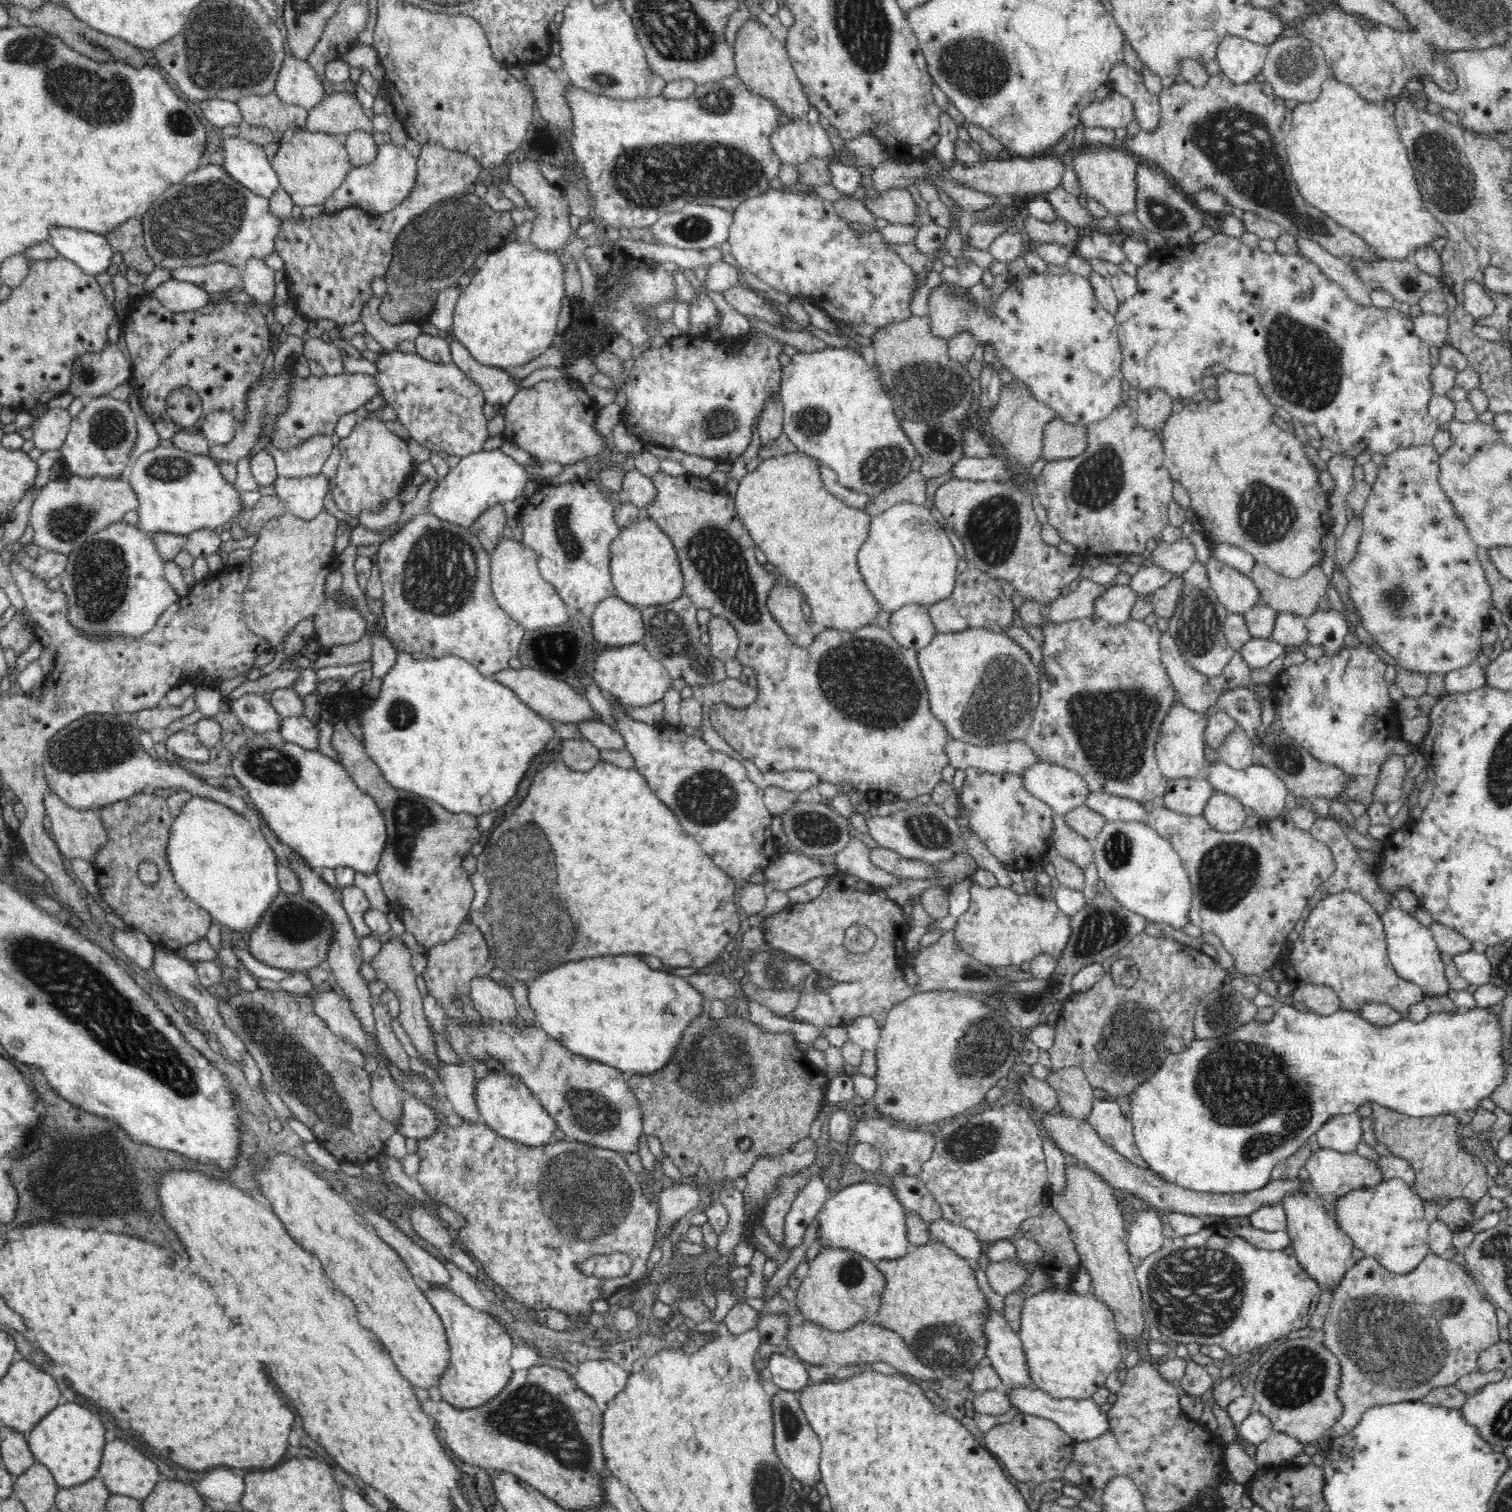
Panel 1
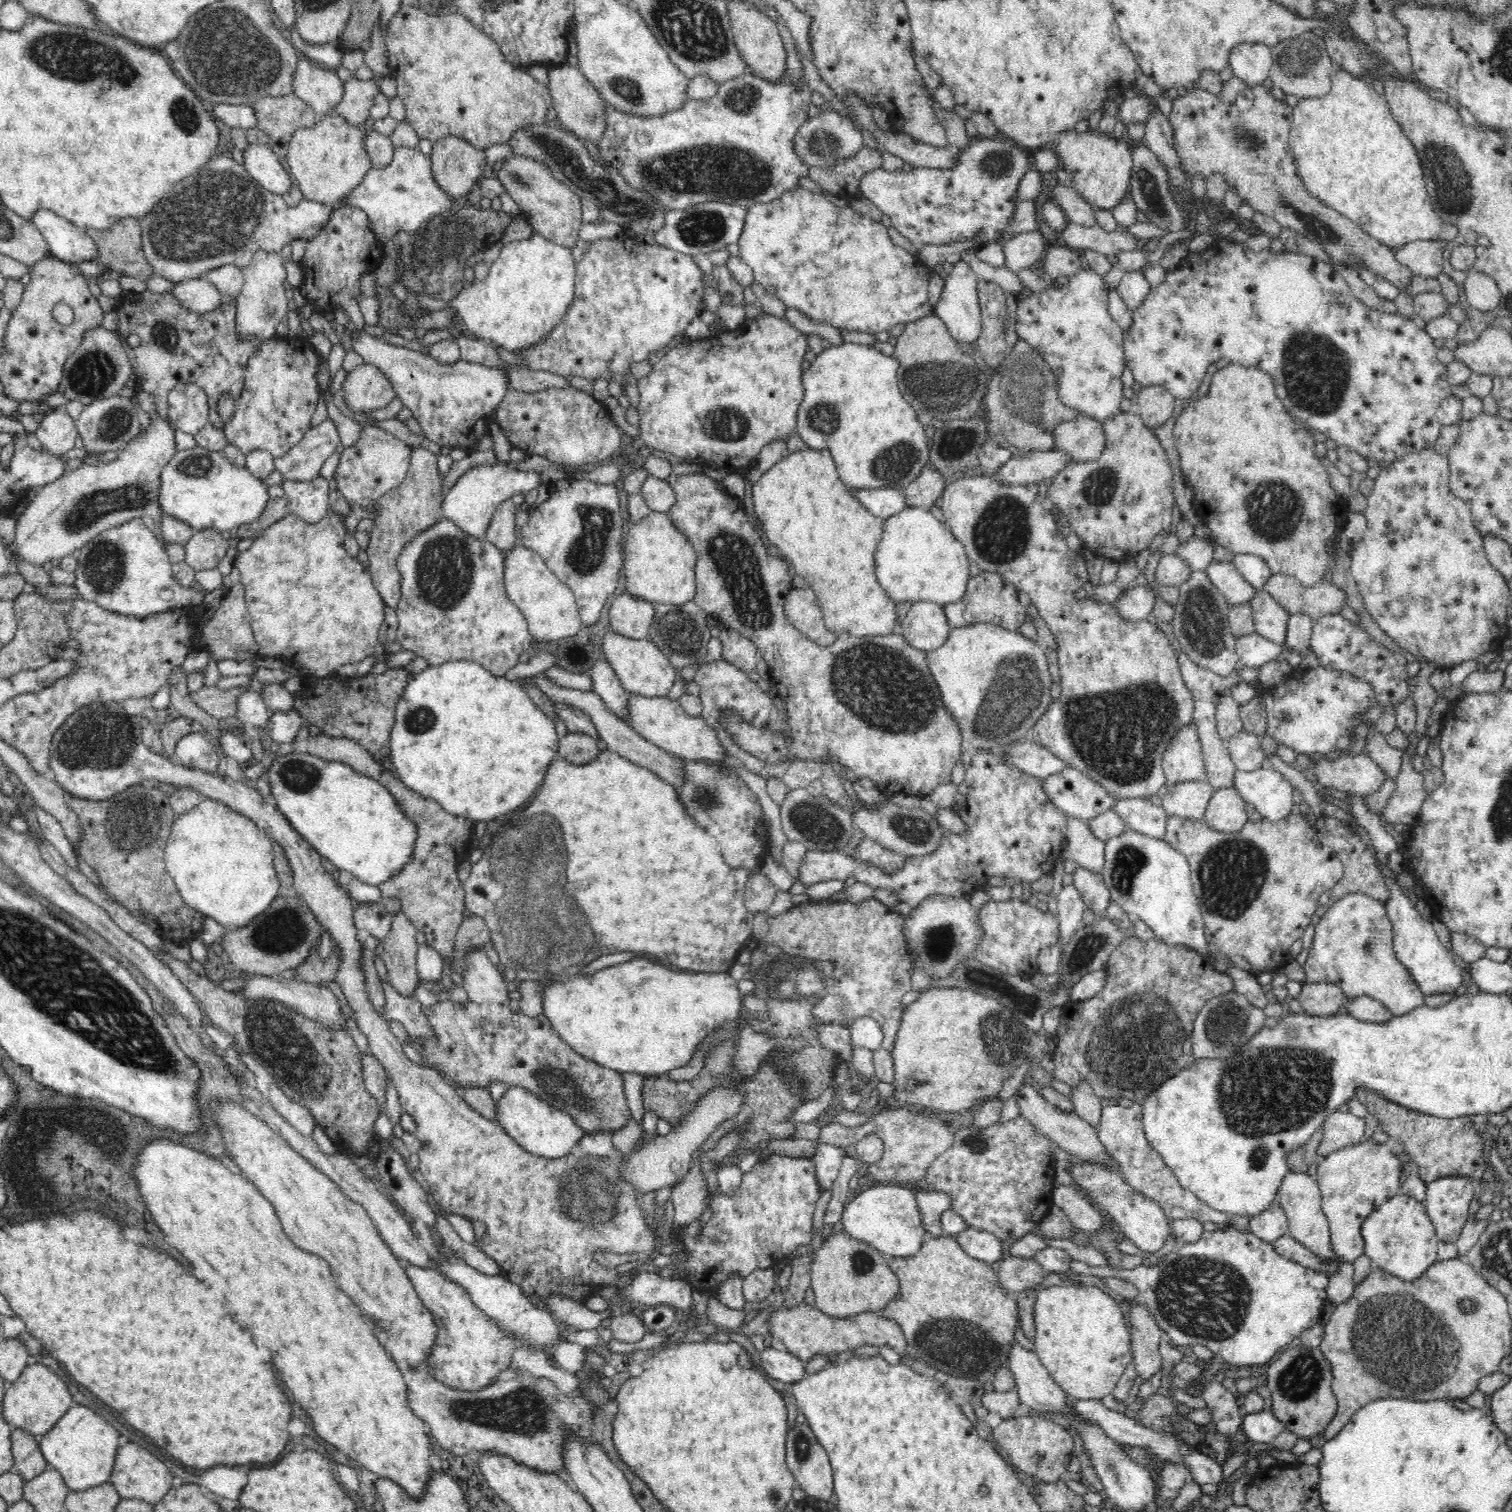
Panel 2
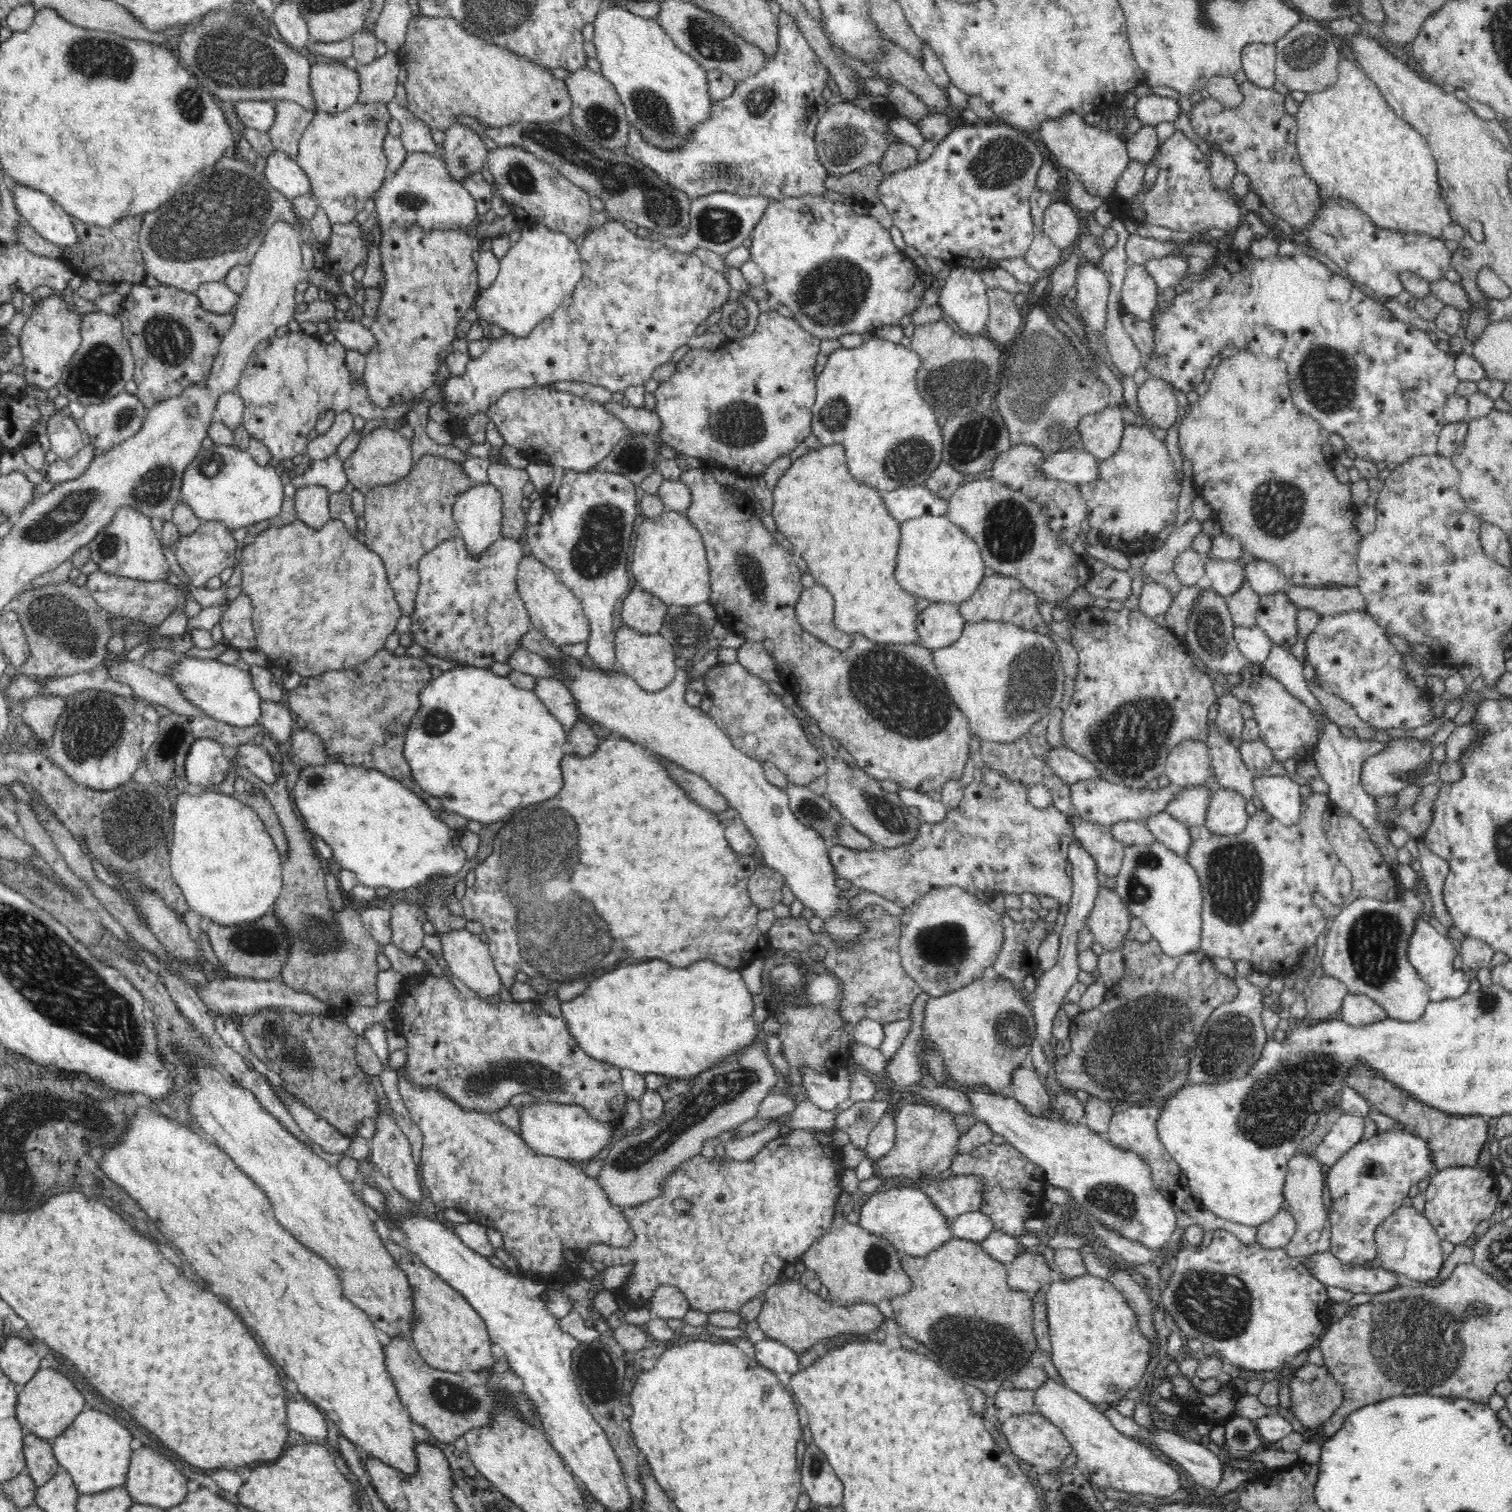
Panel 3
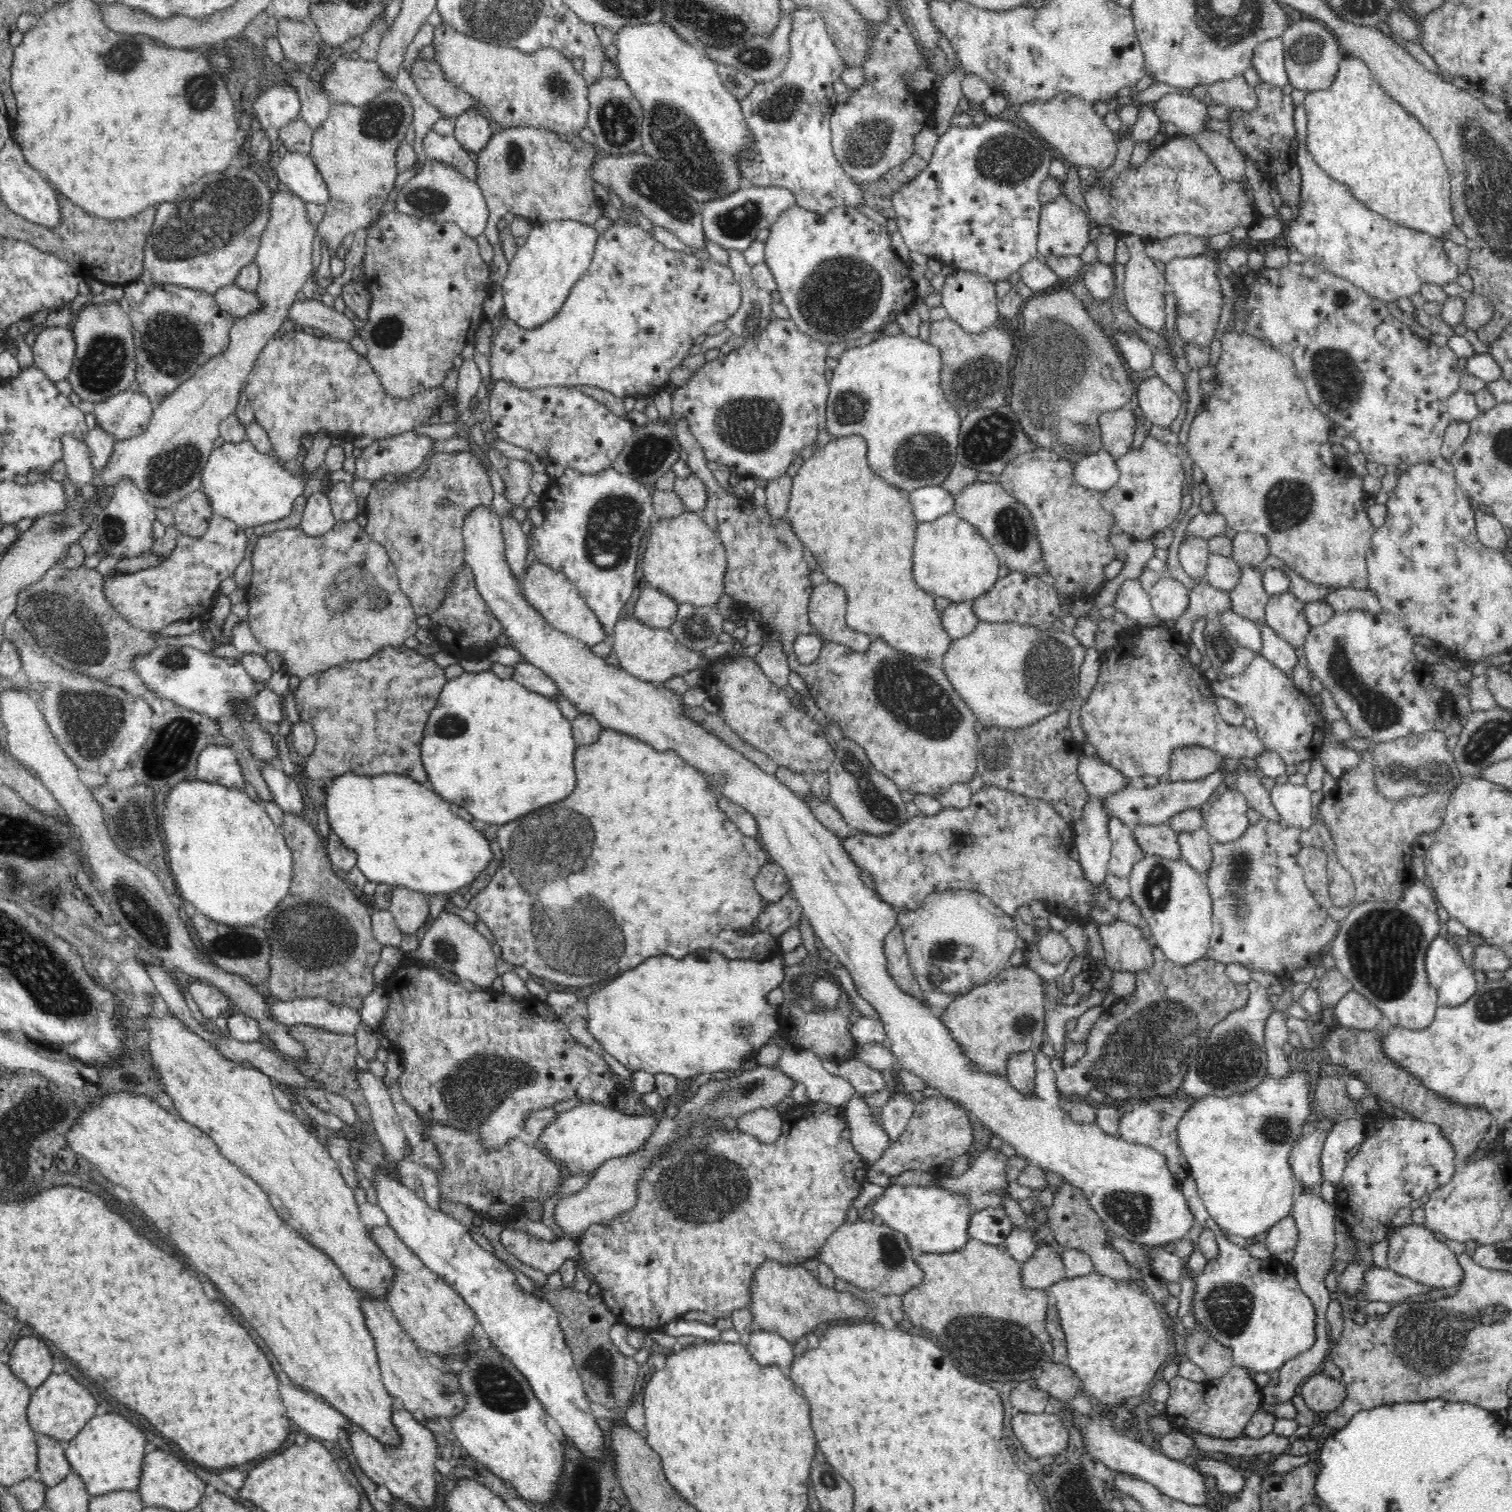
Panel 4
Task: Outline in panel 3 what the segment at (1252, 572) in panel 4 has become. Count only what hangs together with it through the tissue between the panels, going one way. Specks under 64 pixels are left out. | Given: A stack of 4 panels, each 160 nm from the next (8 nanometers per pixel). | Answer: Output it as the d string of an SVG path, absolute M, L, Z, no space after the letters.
M1245 579L1238 591L1226 599L1234 625L1244 627L1256 625L1257 605L1260 597L1250 586L1248 579Z

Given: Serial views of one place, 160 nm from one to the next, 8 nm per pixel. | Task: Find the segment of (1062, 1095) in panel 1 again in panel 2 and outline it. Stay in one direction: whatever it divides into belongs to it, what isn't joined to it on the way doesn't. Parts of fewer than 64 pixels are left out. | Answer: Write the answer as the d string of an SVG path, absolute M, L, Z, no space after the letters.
M1086 1081L1074 1086L1071 1096L1064 1101L1069 1111L1076 1113L1082 1120L1089 1122L1093 1127L1098 1127L1104 1103L1105 1101L1097 1096L1093 1087Z

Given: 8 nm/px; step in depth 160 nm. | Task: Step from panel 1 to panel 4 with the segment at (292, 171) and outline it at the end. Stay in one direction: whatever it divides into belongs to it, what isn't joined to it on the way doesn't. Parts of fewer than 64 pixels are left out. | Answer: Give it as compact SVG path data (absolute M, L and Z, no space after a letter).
M393 88L380 92L368 106L332 104L324 124L313 130L309 158L328 185L329 196L325 216L316 232L326 240L333 262L336 259L334 252L342 245L342 240L358 228L366 228L373 222L374 202L386 201L394 190L399 173L396 169L396 150L413 120L412 102L401 91Z

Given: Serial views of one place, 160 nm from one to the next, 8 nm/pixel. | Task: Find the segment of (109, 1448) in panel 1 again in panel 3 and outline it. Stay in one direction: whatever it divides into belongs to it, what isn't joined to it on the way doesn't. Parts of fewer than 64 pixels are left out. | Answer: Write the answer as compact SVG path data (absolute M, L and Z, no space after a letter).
M140 1448L134 1450L128 1464L128 1474L124 1480L124 1487L132 1497L133 1502L154 1505L168 1509L184 1500L188 1494L187 1479L176 1468L174 1462L170 1462L166 1456L152 1448Z

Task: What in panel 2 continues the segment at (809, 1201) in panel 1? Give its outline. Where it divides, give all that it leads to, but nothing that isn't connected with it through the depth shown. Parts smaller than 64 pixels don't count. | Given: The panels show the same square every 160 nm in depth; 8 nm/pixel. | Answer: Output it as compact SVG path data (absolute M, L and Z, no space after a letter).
M818 1143L812 1161L816 1165L816 1177L818 1185L822 1189L831 1189L836 1180L844 1151L841 1147L828 1143Z

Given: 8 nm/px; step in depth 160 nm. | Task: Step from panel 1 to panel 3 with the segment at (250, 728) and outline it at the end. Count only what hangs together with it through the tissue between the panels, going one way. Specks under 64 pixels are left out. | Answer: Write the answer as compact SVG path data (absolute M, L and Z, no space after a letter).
M184 658L172 667L172 680L184 699L203 709L208 717L237 727L256 725L261 718L262 698L252 682L251 674L232 664L216 659Z

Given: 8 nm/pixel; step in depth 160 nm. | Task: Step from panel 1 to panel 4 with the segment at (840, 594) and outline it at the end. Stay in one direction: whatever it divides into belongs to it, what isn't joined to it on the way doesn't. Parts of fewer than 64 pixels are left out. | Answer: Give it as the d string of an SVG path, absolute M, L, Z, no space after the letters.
M856 435L833 438L828 444L824 444L824 446L818 448L808 460L804 460L804 464L802 464L793 477L792 491L788 498L788 512L785 513L784 519L790 522L792 531L796 533L796 537L814 555L814 559L817 561L817 567L826 576L826 581L836 583L844 589L845 595L848 597L844 618L846 625L850 629L856 632L866 633L872 639L880 638L882 642L888 643L888 646L896 648L900 652L907 652L916 657L923 657L923 660L931 660L936 665L939 665L944 652L948 650L948 646L953 640L942 629L942 617L940 617L940 612L934 607L935 596L924 591L912 579L913 544L914 538L916 538L916 526L919 524L919 520L914 517L912 503L908 501L908 494L900 488L887 484L881 479L881 476L876 475L872 471L872 467L868 467L869 463L866 460L866 453L868 453L868 446L865 444L865 440Z

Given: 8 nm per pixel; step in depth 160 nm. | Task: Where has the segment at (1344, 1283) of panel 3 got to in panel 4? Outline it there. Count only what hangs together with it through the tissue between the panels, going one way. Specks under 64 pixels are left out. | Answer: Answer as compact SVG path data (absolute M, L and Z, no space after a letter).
M1367 1266L1362 1276L1362 1290L1356 1292L1352 1298L1362 1303L1378 1300L1378 1302L1392 1303L1404 1300L1408 1296L1426 1294L1431 1287L1420 1284L1408 1277L1392 1272L1388 1267Z

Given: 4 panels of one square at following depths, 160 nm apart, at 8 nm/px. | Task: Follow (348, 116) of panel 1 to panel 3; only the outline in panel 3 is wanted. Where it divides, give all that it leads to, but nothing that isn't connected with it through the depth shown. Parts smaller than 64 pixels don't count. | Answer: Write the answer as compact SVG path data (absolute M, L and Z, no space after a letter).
M386 51L383 56L376 57L370 64L358 65L356 70L360 78L360 94L356 102L390 102L396 96L398 75L400 71L398 55L394 51Z

